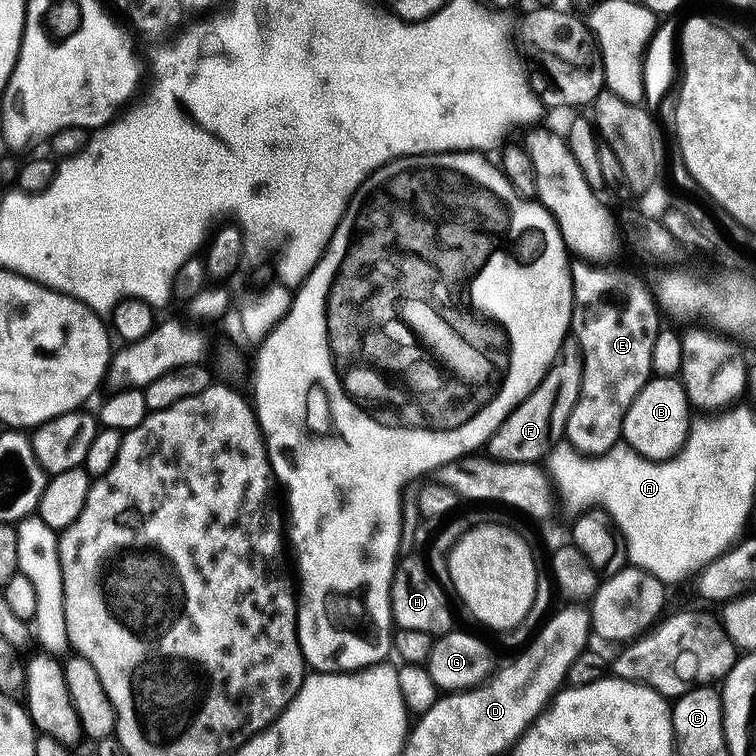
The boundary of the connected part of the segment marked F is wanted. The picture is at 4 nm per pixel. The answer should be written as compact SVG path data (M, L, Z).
M574 338L564 341L560 356L550 366L550 370L538 382L538 386L523 402L498 426L498 430L488 439L486 452L491 459L502 460L506 464L534 464L543 461L555 444L561 443L568 427L570 410L578 402L582 390L582 370L584 359L580 344Z

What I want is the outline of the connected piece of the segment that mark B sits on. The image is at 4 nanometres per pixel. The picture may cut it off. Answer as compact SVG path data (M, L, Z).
M653 375L646 386L642 386L638 398L630 402L630 410L626 410L623 443L648 460L670 460L678 455L688 440L688 412L690 413L688 395L679 379L676 376Z

